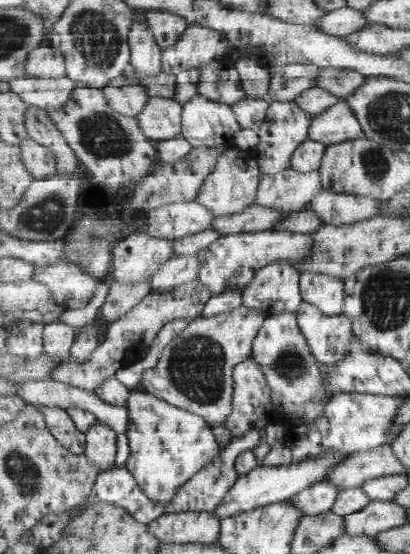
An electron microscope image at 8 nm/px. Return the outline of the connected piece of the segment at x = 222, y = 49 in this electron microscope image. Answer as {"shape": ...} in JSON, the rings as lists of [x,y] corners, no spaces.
{"shape":[[[190,24],[180,42],[163,50],[162,70],[178,76],[184,71],[217,61],[220,56],[233,56],[235,53],[235,47],[226,34],[200,24]]]}

